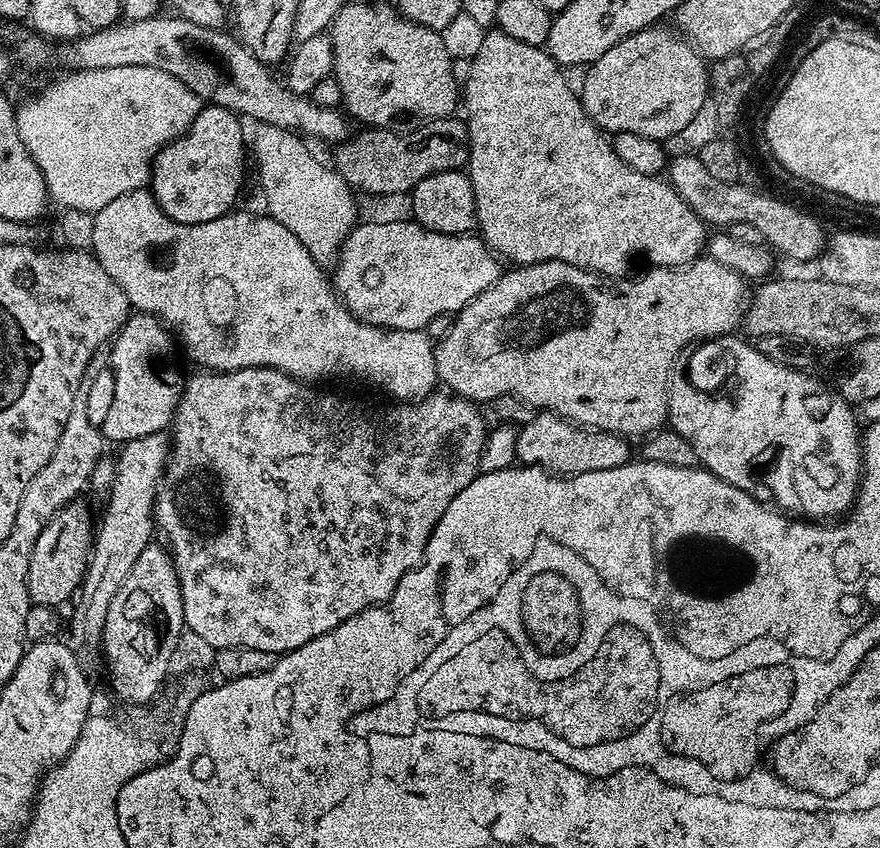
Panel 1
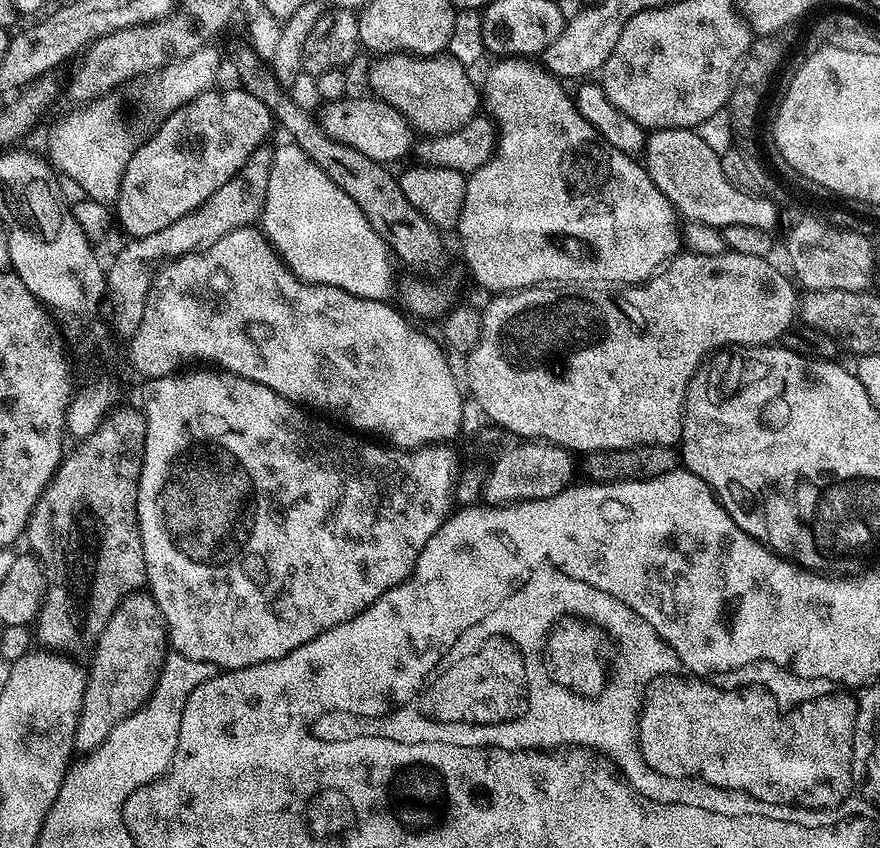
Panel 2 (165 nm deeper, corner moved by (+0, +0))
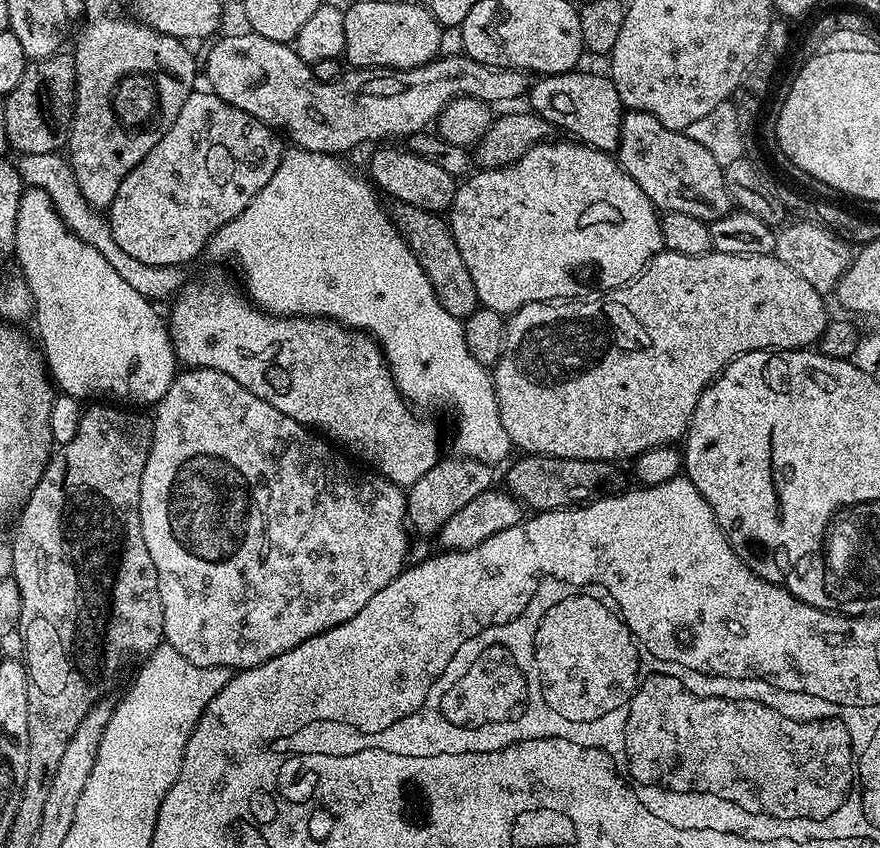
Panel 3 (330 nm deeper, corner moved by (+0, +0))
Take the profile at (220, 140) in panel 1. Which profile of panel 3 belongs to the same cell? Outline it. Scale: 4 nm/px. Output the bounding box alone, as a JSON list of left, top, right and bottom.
[110,90,286,268]

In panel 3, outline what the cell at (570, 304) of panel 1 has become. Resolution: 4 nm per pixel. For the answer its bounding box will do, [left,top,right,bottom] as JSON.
[491,250,830,462]

